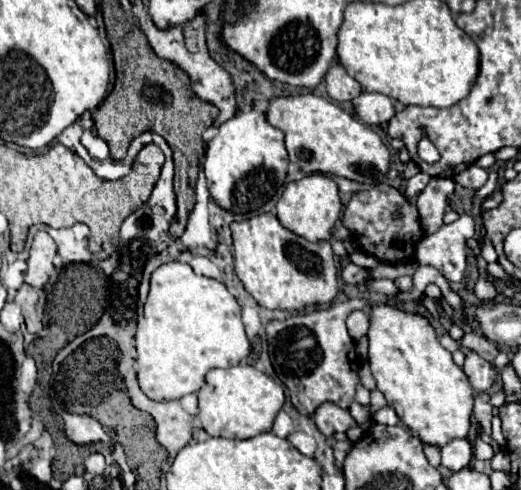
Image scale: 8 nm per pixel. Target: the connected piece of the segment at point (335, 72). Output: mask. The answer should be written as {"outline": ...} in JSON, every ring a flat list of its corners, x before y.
{"outline":[[336,64,328,70,326,90,328,90,330,98,336,100,336,102,350,102,350,100,354,100,356,96,362,94,360,84,352,76,348,76,346,70,340,64]]}

